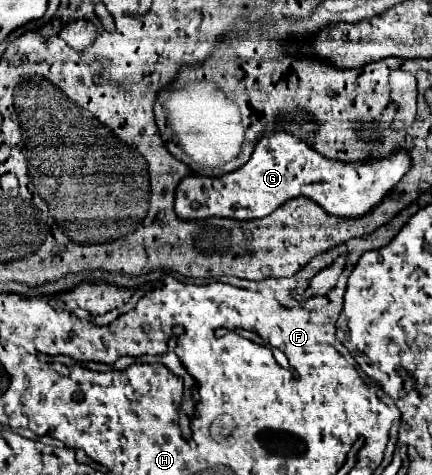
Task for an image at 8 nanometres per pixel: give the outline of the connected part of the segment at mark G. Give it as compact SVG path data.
M276 131L264 135L248 163L234 173L226 173L222 177L186 175L176 187L174 211L180 219L204 219L214 215L248 221L270 215L288 199L308 197L320 203L320 207L330 215L360 217L372 211L408 169L410 155L406 151L396 151L388 159L368 163L340 163L322 157L292 133Z

